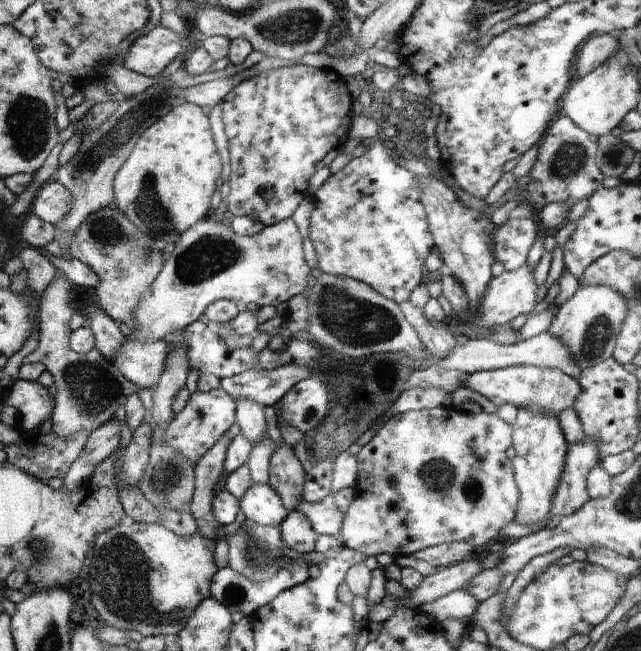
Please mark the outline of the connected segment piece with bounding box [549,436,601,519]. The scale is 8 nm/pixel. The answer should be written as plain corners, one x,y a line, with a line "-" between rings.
584,437
582,442
569,446
564,472
558,485
556,494
552,501
552,508
549,519
553,515
566,516
574,514
586,501
590,500
591,496
587,489
587,474
593,466
600,464
601,456
597,447
597,443
590,437

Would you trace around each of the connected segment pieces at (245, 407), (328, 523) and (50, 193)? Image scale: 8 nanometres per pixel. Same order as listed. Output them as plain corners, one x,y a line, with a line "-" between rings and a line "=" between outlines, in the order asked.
253,400
236,401
234,410
235,421
239,424
241,433
251,440
254,445
266,441
268,436
268,422
264,415
264,407
=
330,493
319,503
309,503
301,497
301,502
297,505
296,510
302,511
302,514
309,518
316,534
330,535
331,537
337,537
340,534
343,513
336,505
334,493
=
53,179
38,190
31,212
38,218
55,225
70,212
71,204
70,191

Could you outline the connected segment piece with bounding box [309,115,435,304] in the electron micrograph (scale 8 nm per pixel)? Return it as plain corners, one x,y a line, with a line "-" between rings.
354,115
352,120
351,134
366,136
366,150
362,156
352,157
342,170
331,174
312,194
309,238
318,256
319,269
323,273
365,282
382,296
400,304
408,301
412,290
425,282
422,277
424,261
435,246
425,208
419,197
421,188
417,176
396,164
390,157
390,147
378,138
379,127
383,124
362,115

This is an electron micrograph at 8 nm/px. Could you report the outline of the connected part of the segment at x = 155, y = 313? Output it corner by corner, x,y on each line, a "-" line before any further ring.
212,214
200,219
181,234
145,297
138,303
135,317
141,329
134,334
134,338
147,343
164,341
169,335
182,332
191,322
202,319
206,308
217,300
231,300
241,308
245,304
275,307
302,294
311,282
311,269
304,260
302,241
298,227
291,218
264,227
251,237
239,235
231,224
226,226
223,222
216,222

